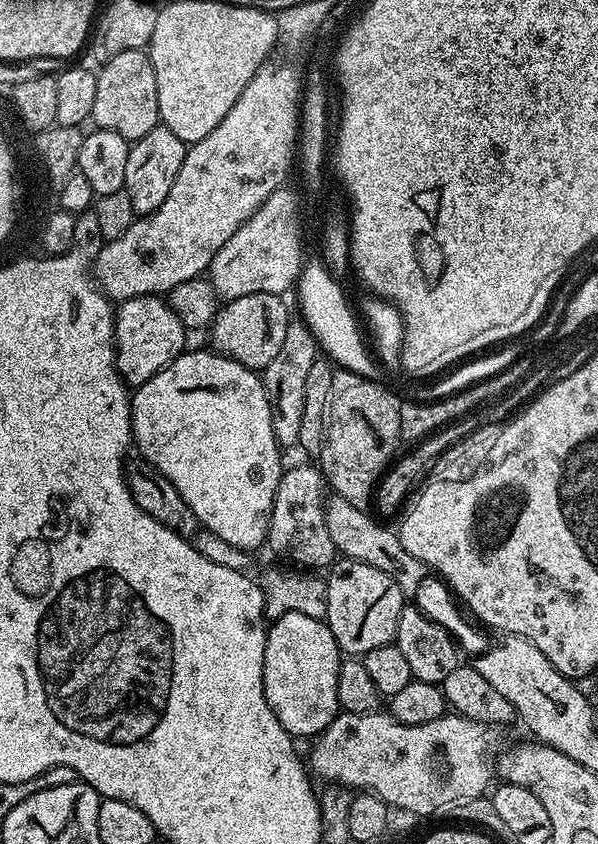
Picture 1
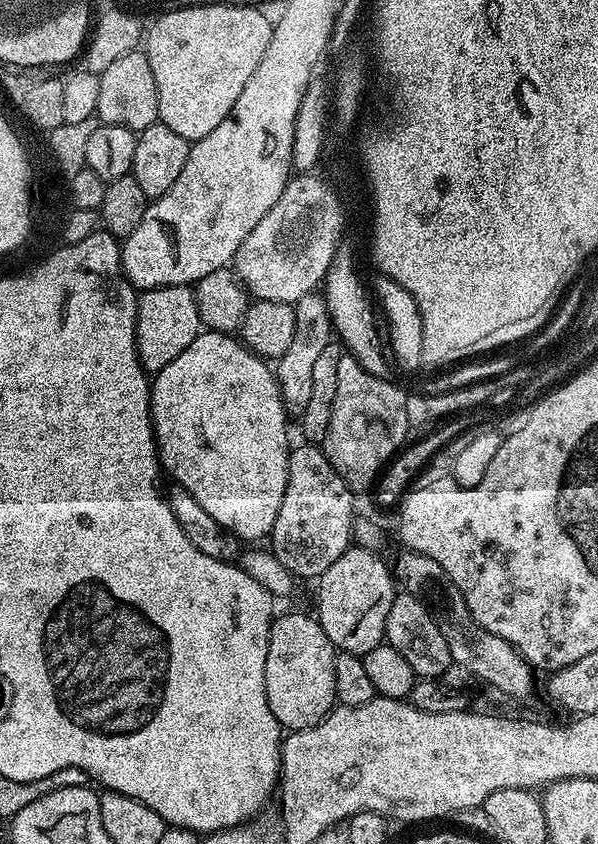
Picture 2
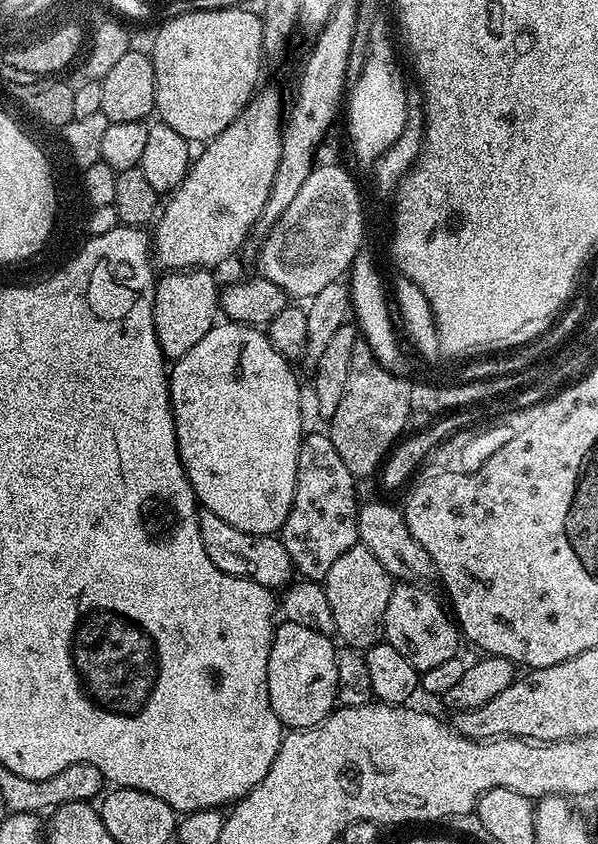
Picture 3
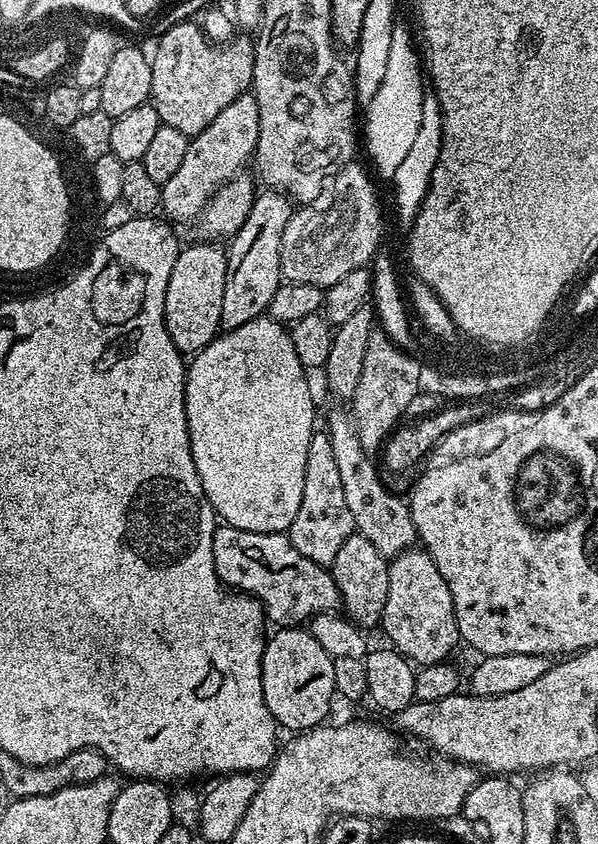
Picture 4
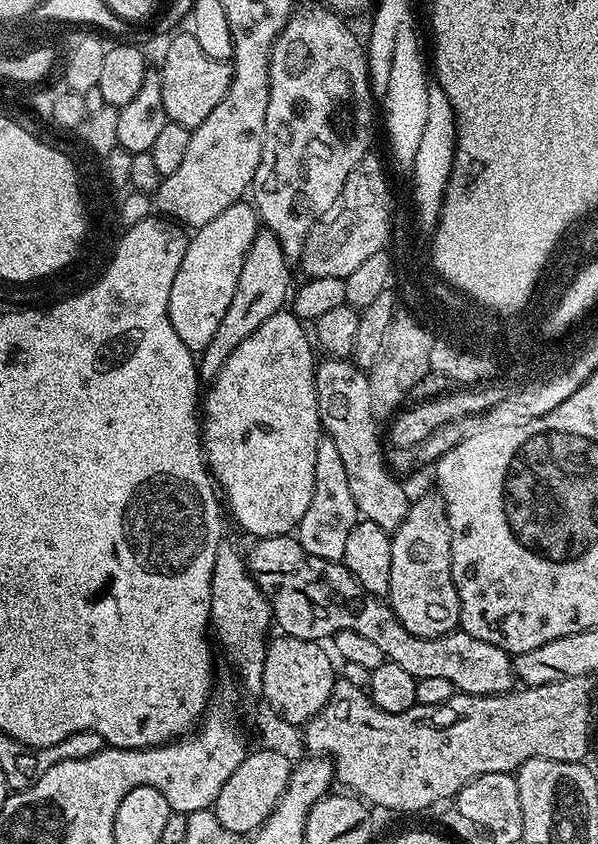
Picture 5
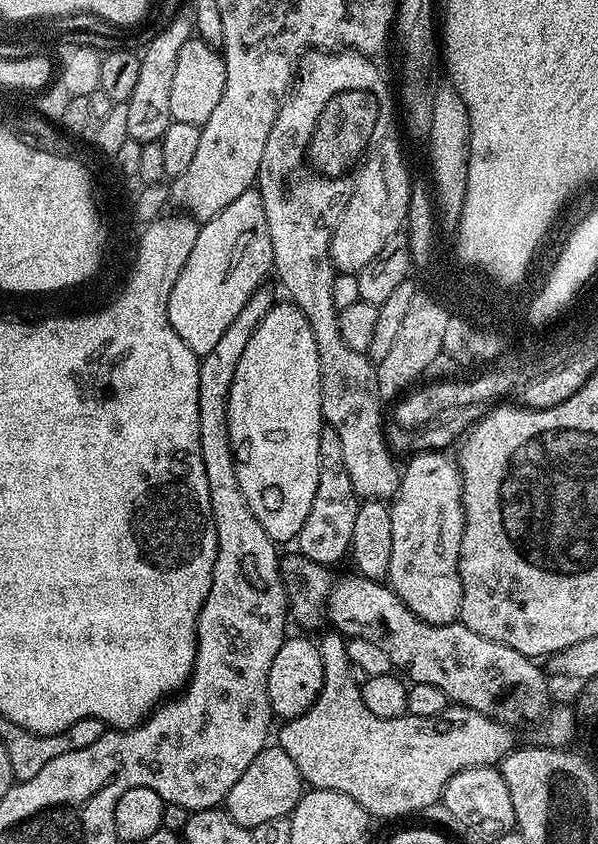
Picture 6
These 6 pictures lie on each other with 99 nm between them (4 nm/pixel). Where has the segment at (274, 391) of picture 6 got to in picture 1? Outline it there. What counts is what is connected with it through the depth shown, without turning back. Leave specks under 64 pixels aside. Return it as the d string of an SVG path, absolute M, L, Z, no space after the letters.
M185 350L181 352L177 360L170 362L162 371L154 374L154 378L150 378L150 382L146 382L142 387L131 393L134 448L135 451L140 451L148 459L145 461L151 467L161 472L166 478L170 478L170 482L174 482L174 486L178 490L178 494L182 494L186 506L190 506L190 510L194 510L201 529L213 532L215 536L222 538L222 542L226 542L232 548L253 550L252 548L258 547L259 544L263 545L268 538L268 523L274 506L274 494L278 490L278 482L282 471L282 463L280 464L282 449L274 438L272 407L264 389L263 379L253 369L242 366L242 362L232 360L228 356L222 356L215 350L207 351L191 352L191 350Z

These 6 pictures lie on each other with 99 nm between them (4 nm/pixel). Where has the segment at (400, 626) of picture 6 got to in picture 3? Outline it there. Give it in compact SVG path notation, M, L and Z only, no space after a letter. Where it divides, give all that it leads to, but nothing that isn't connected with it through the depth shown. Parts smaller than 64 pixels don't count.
M203 507L199 509L199 514L202 542L214 562L214 566L218 566L218 570L231 576L253 580L262 587L273 590L283 589L293 579L292 559L279 535L246 534L226 522L222 522L222 518L218 518L218 514Z

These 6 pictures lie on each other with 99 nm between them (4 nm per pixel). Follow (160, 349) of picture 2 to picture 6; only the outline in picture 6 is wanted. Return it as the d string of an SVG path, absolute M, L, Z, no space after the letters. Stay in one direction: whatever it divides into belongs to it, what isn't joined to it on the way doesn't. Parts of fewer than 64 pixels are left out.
M249 190L238 194L226 210L222 210L214 218L200 224L200 233L194 241L194 250L190 250L190 258L186 258L186 266L182 266L182 274L178 274L178 282L174 282L174 290L170 290L168 317L170 326L174 326L174 334L190 346L197 358L210 354L214 345L226 334L230 322L238 318L242 306L250 302L250 298L265 283L264 279L273 271L272 247L270 246L270 226L266 226L266 206L262 206L259 191Z

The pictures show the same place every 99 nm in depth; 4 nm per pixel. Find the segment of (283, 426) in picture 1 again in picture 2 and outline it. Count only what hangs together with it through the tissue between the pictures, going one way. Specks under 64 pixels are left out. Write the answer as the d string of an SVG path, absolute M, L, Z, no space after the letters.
M319 291L298 298L292 305L292 309L294 310L294 338L290 340L290 346L286 346L286 354L282 354L280 359L275 361L274 371L285 412L289 417L300 418L309 405L310 394L313 393L313 371L317 357L321 355L326 344L334 340L334 329L328 303Z

